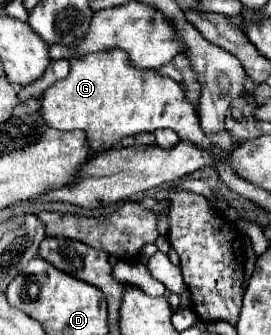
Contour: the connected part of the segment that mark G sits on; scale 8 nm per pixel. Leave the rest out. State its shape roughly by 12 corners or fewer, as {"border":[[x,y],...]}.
{"border":[[111,49],[71,57],[49,127],[93,151],[171,127],[201,147],[197,109],[167,75]]}

